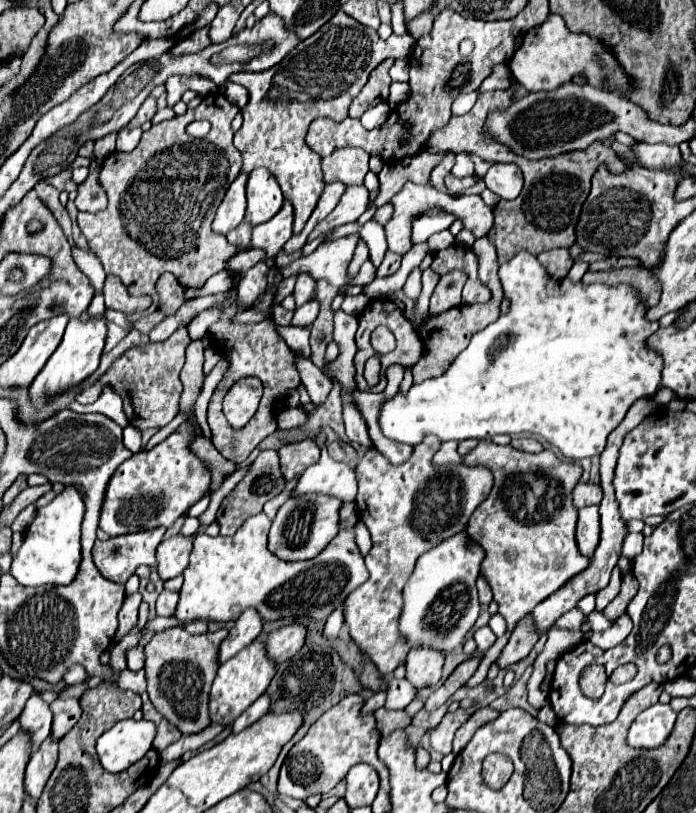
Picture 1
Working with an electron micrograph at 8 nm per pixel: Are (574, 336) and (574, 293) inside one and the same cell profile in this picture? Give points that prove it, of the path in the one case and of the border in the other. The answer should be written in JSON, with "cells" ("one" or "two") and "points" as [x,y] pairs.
{"cells":"one","points":[[576,315]]}

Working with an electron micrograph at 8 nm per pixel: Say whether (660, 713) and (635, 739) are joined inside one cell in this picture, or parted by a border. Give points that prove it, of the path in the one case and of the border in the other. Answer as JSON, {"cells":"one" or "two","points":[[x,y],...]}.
{"cells":"one","points":[[651,725]]}

